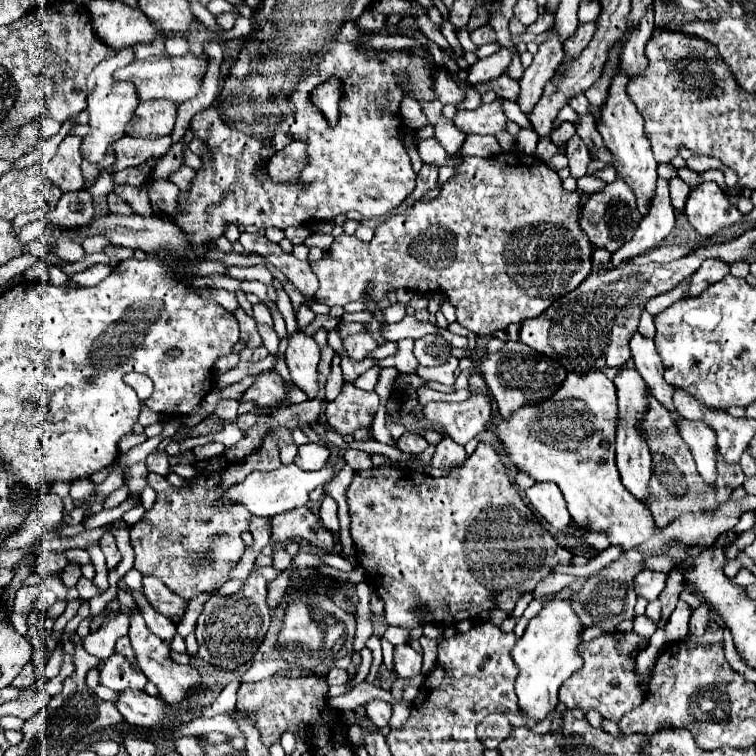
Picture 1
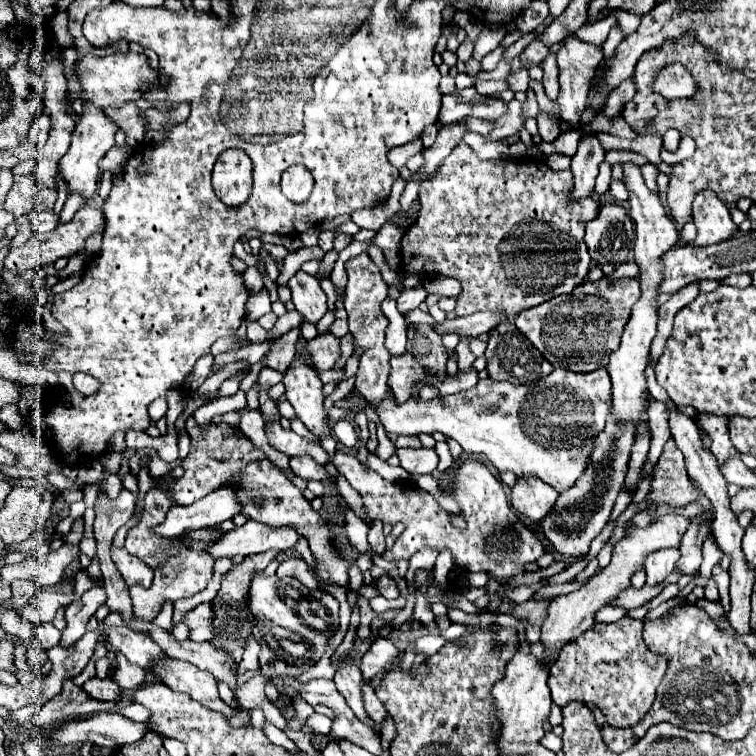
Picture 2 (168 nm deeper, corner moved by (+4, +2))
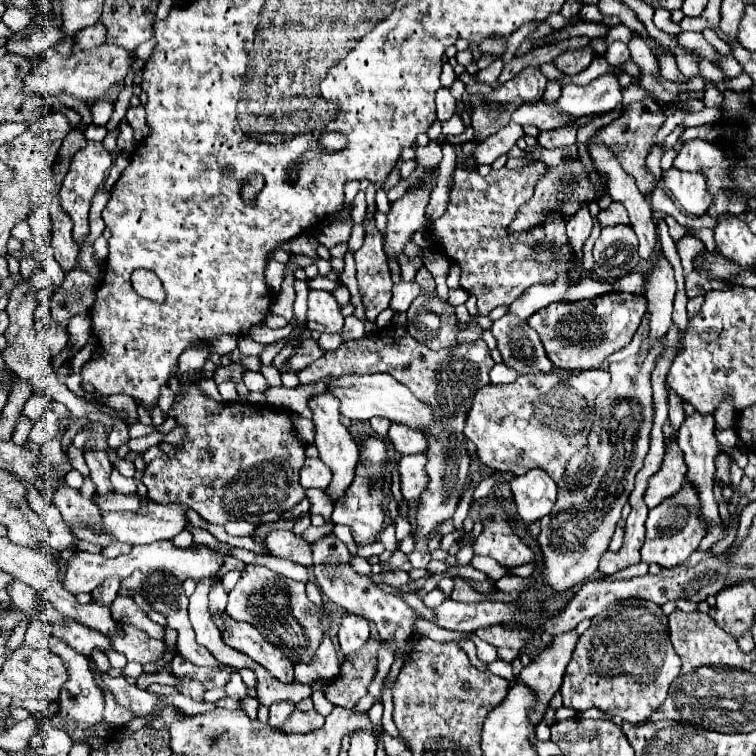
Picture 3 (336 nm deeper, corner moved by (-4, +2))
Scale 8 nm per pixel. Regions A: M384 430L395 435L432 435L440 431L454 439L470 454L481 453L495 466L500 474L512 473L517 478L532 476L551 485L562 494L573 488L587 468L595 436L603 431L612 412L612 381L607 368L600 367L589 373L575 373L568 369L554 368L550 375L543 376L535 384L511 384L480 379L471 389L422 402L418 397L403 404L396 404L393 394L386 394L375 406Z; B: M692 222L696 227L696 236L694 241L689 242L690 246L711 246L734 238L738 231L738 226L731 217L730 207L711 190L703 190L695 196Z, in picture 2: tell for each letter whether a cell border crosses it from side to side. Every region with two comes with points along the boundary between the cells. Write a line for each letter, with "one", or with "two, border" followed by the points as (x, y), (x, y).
A: one
B: one

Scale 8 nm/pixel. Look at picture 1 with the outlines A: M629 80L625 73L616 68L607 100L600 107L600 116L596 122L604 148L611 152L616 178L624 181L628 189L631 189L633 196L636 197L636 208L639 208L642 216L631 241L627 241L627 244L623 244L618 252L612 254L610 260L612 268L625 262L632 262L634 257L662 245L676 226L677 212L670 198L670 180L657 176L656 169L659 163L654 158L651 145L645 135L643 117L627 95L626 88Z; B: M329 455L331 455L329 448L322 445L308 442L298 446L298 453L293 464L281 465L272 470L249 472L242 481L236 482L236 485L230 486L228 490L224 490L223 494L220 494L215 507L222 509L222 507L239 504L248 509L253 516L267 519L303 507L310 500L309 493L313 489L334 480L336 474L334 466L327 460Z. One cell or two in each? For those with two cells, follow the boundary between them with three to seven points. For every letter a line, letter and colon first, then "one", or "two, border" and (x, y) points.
A: two, border (658, 178), (654, 197), (650, 201), (644, 216)
B: two, border (328, 462), (317, 470), (303, 470), (294, 464)

